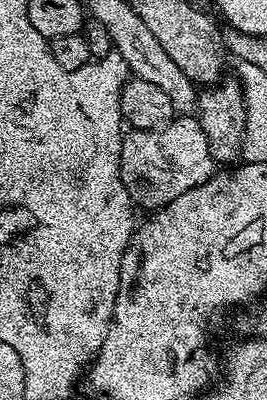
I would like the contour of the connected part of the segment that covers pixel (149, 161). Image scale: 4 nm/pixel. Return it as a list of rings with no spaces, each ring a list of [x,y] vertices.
[[[178,115],[163,127],[151,131],[130,129],[122,136],[120,177],[135,208],[157,209],[168,205],[180,193],[208,181],[216,170],[216,161],[208,149],[208,137],[194,115]]]

